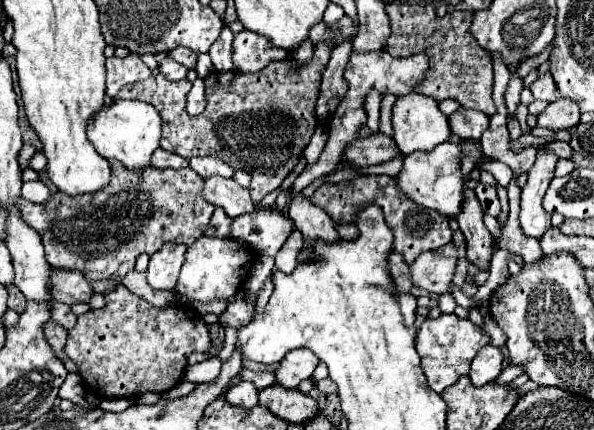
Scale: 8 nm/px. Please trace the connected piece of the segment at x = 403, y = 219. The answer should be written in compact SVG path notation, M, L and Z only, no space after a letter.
M354 176L352 180L338 182L338 184L322 184L310 198L316 206L324 208L334 222L354 222L354 214L366 208L370 202L380 206L384 210L386 222L390 230L394 232L394 252L404 254L406 262L414 262L418 254L426 250L434 250L444 246L452 240L452 230L448 226L448 220L442 218L436 210L426 210L418 204L414 204L408 196L404 196L394 186L394 178L390 176Z

